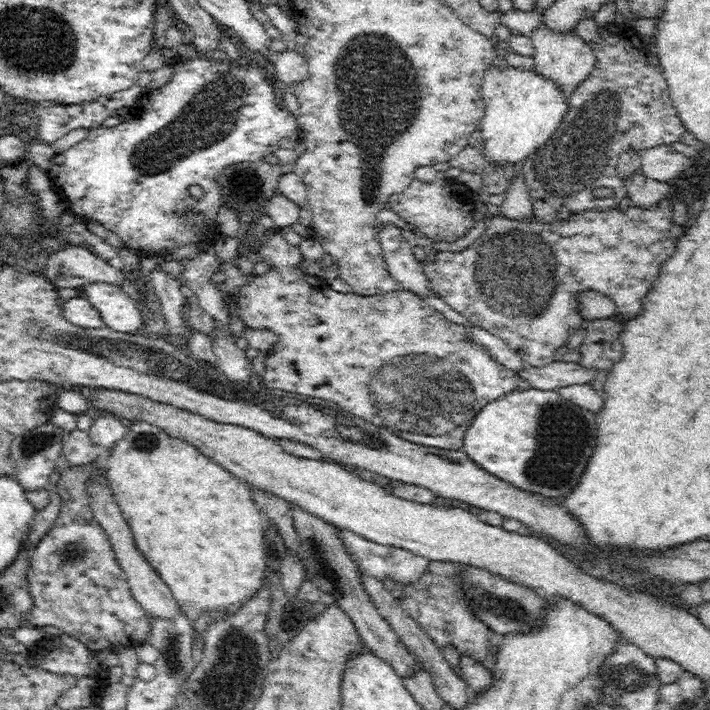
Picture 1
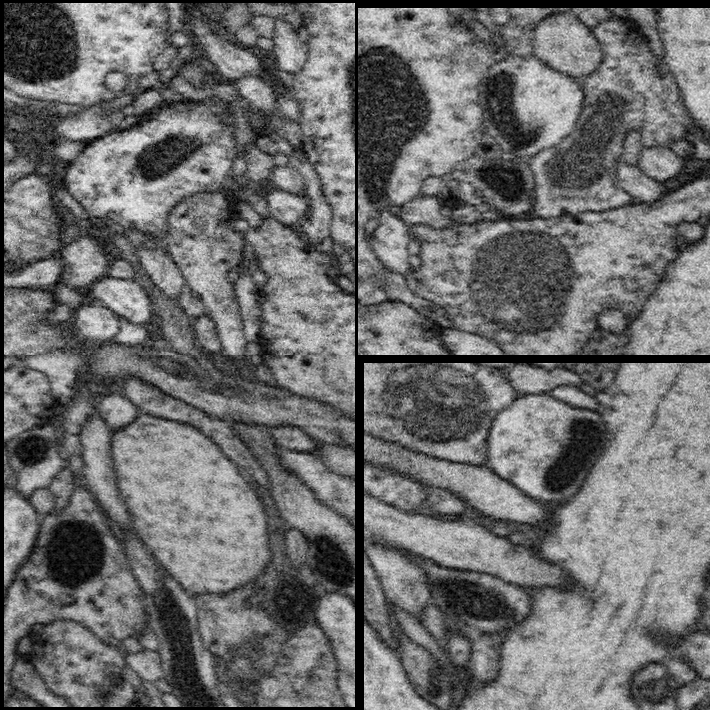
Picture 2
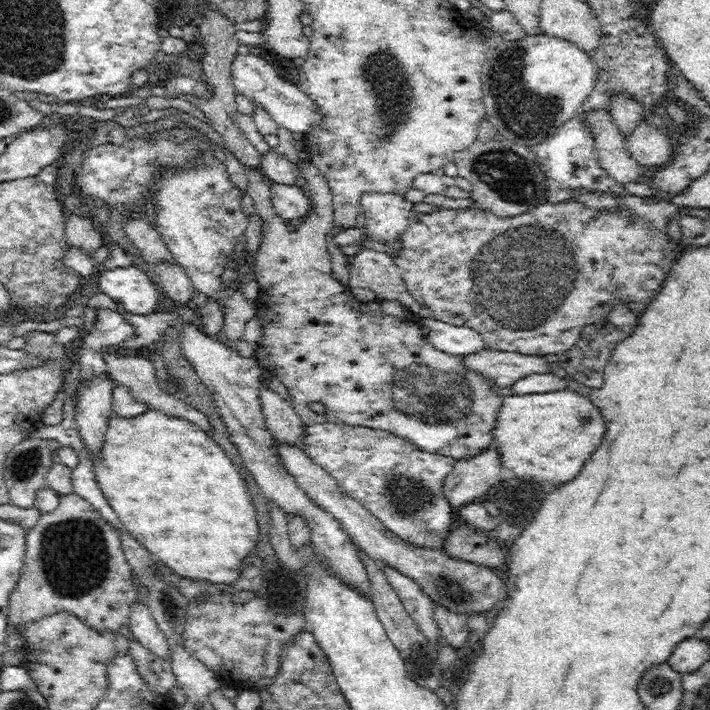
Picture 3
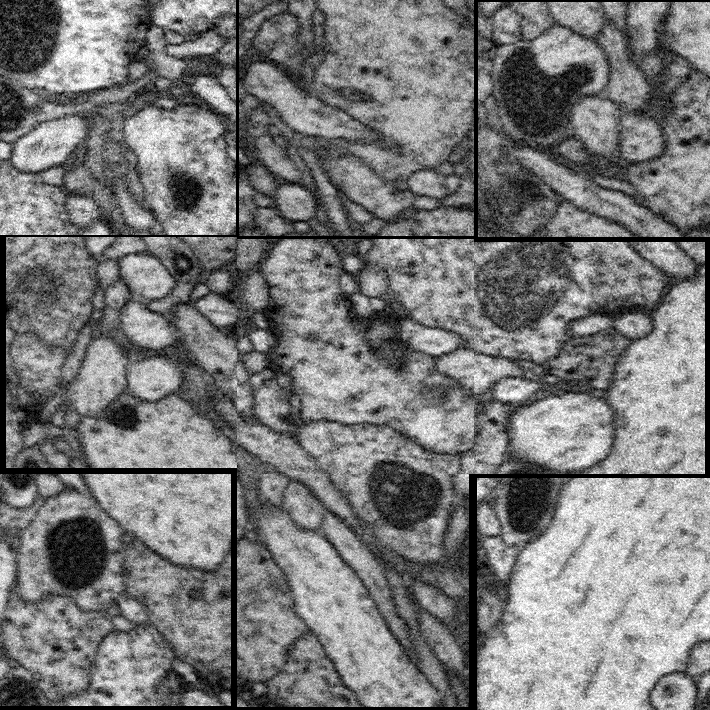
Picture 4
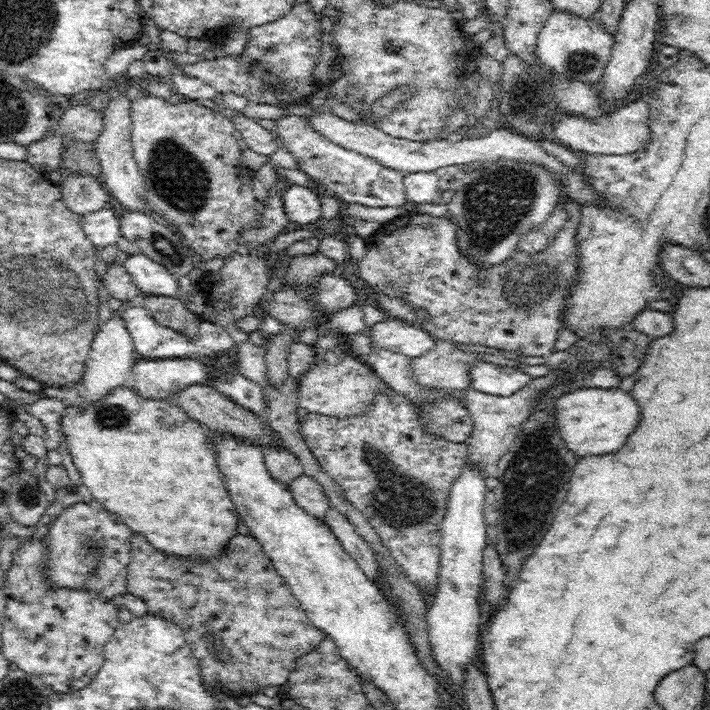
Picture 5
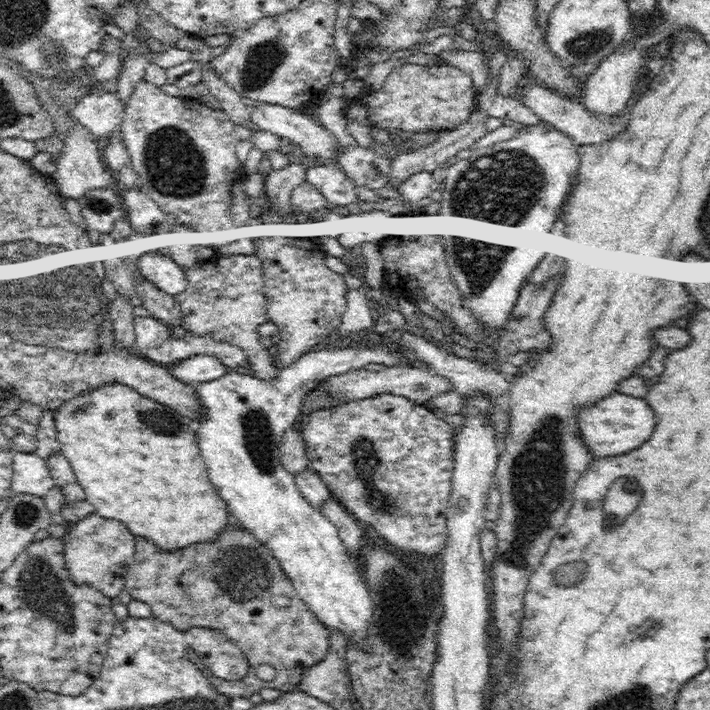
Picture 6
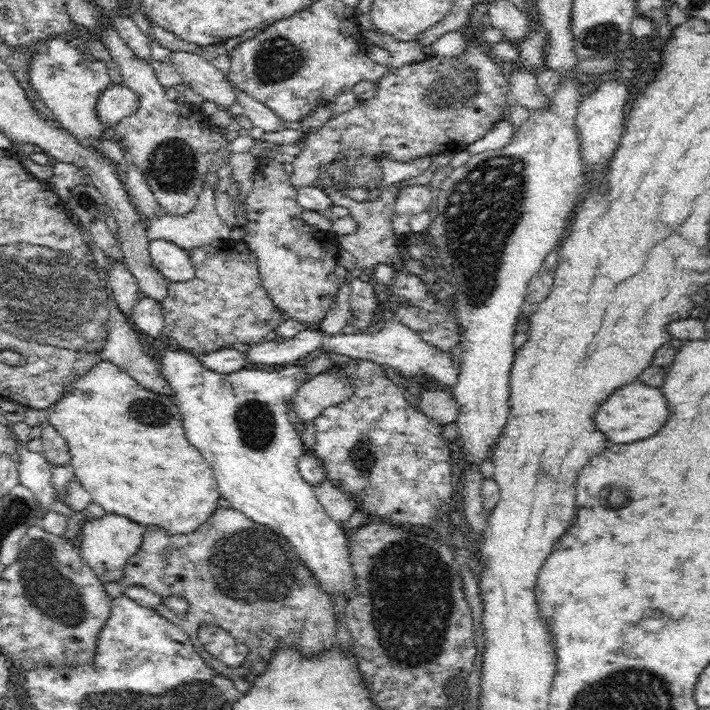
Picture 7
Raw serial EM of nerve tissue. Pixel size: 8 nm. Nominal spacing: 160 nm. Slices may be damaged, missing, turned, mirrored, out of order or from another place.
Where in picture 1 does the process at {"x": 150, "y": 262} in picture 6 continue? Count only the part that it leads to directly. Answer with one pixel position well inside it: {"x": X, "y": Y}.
{"x": 120, "y": 313}

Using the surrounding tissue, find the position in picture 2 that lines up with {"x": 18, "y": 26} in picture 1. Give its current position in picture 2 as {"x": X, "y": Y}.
{"x": 22, "y": 28}

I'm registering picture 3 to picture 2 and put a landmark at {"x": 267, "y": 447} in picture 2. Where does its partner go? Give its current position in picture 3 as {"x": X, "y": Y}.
{"x": 264, "y": 450}

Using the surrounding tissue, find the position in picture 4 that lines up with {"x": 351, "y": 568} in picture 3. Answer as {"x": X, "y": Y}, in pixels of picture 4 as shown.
{"x": 347, "y": 565}

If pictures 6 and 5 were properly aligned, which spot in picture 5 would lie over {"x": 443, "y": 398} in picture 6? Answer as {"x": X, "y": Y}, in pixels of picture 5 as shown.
{"x": 443, "y": 393}

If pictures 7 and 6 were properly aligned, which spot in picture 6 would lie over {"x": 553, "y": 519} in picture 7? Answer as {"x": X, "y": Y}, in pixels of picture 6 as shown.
{"x": 553, "y": 526}

